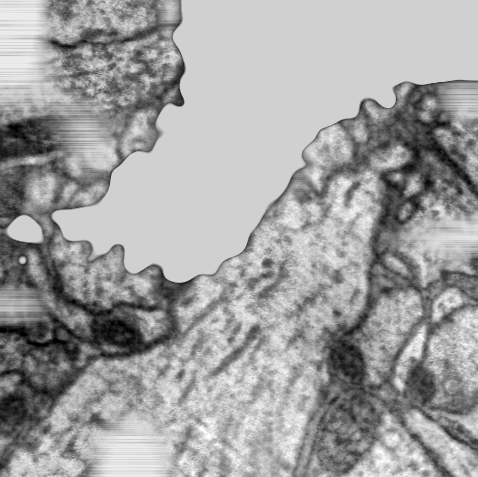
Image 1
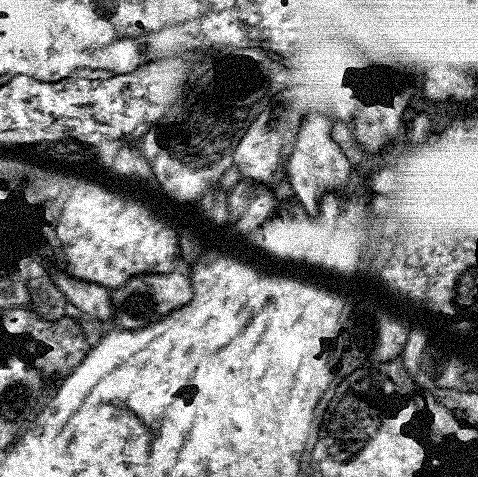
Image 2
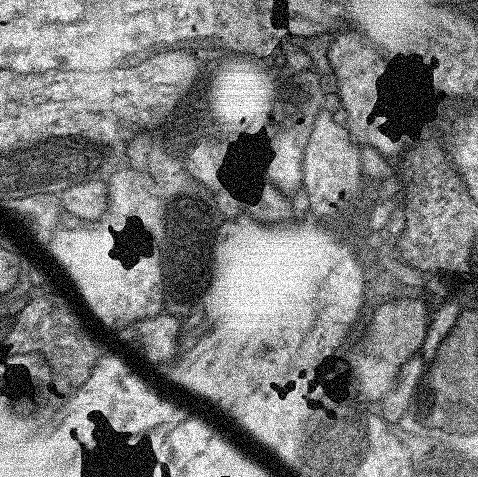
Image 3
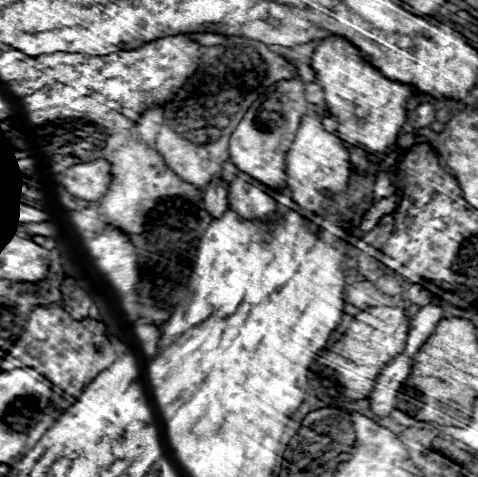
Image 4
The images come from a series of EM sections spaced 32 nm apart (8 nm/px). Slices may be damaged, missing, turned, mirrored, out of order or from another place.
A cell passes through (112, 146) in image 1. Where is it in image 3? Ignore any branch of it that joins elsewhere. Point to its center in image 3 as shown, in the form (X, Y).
(87, 202)

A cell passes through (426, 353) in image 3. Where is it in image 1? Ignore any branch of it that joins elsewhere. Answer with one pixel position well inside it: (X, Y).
(451, 298)

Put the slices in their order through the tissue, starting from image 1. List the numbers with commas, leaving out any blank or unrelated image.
1, 2, 4, 3

